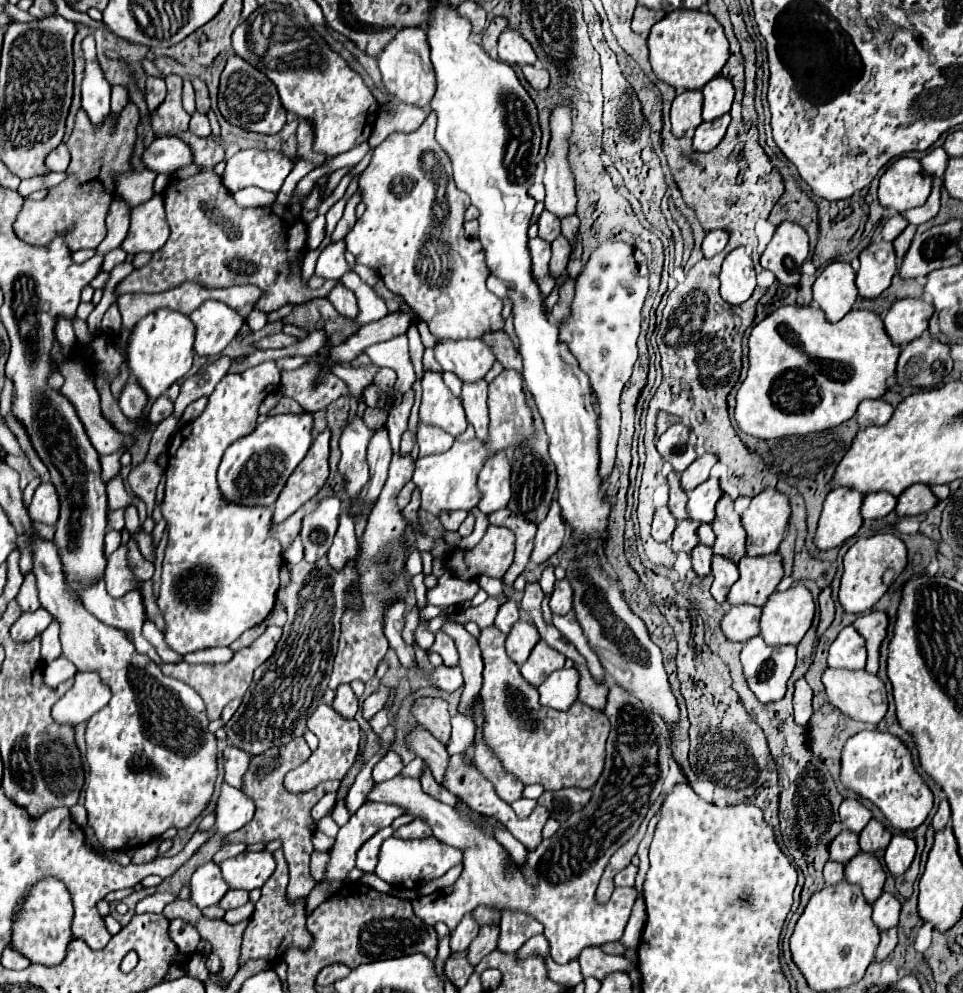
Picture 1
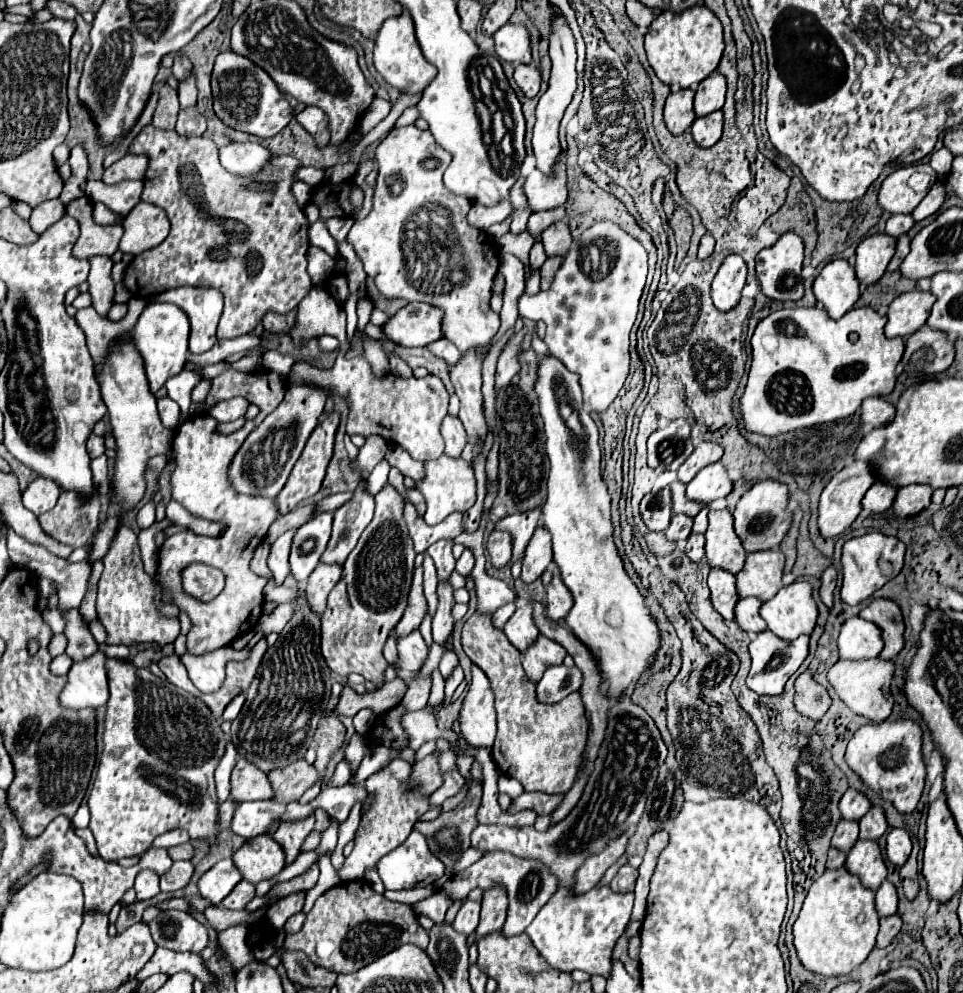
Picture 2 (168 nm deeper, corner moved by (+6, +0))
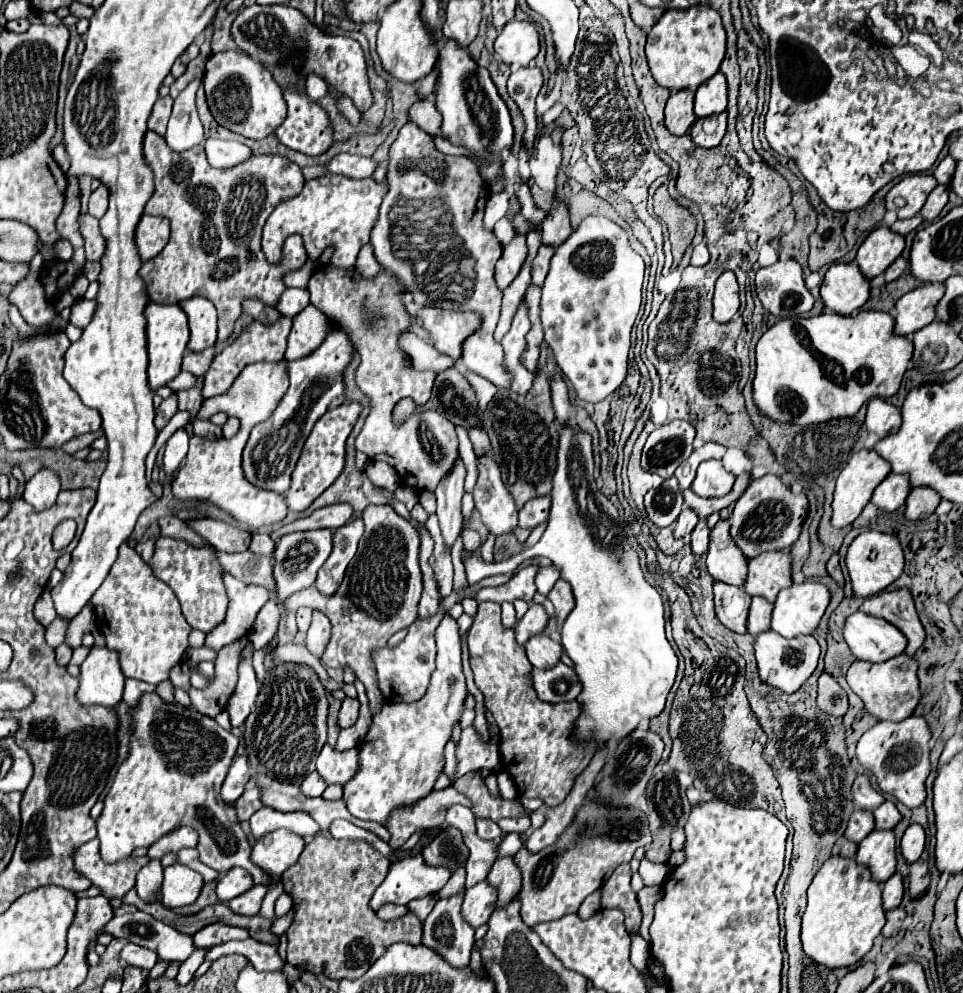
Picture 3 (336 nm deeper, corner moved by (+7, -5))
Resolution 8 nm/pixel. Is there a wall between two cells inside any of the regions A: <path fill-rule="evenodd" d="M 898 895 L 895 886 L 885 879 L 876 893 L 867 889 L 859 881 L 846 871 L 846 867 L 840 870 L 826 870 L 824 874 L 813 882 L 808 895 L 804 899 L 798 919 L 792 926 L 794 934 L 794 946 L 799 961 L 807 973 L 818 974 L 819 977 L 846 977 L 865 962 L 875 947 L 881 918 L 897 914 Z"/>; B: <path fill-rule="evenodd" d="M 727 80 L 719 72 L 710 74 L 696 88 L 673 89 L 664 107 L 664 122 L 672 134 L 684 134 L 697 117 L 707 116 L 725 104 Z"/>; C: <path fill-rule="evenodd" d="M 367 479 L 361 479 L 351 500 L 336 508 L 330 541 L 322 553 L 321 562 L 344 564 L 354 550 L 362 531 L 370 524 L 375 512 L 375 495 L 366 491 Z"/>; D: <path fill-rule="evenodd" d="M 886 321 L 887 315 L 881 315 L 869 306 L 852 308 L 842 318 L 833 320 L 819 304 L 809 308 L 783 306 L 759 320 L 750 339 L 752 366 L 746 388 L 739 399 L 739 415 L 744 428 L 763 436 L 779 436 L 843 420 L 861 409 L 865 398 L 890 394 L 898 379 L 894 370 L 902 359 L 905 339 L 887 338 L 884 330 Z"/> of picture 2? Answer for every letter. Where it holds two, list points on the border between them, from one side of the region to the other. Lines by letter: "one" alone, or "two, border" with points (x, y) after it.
A: two, border (875, 893), (874, 907), (876, 913), (881, 917)
B: two, border (694, 88), (692, 104), (693, 111), (697, 116)
C: one
D: one

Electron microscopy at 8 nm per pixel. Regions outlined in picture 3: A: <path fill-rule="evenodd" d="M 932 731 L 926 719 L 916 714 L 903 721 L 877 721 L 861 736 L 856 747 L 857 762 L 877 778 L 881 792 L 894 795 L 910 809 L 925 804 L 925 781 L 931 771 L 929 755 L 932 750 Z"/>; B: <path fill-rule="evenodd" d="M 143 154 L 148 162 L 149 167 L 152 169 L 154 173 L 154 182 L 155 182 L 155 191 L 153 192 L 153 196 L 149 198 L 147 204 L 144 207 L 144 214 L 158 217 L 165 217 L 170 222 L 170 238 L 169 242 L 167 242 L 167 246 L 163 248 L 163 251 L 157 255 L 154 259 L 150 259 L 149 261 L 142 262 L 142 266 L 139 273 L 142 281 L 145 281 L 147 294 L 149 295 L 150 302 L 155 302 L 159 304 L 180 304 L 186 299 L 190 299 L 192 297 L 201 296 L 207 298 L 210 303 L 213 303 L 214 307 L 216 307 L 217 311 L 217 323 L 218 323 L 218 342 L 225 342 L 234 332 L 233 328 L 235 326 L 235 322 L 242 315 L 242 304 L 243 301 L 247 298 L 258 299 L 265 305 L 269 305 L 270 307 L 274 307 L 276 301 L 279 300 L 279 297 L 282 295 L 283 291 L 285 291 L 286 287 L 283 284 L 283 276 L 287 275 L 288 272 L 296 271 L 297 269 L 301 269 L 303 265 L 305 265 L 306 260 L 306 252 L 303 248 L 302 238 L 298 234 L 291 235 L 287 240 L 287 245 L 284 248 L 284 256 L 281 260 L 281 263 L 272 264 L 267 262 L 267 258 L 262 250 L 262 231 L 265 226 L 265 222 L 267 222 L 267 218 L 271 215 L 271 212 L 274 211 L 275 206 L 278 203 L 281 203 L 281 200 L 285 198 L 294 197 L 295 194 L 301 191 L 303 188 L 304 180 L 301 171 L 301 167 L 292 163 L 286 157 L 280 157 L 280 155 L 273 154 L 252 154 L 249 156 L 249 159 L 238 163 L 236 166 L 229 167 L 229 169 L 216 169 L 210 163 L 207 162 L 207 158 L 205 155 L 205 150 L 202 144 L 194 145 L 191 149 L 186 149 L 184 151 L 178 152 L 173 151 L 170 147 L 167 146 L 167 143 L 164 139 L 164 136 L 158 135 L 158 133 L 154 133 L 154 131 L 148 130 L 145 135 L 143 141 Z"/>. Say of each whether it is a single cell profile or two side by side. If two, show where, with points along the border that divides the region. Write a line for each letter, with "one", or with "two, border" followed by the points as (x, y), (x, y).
A: one
B: one

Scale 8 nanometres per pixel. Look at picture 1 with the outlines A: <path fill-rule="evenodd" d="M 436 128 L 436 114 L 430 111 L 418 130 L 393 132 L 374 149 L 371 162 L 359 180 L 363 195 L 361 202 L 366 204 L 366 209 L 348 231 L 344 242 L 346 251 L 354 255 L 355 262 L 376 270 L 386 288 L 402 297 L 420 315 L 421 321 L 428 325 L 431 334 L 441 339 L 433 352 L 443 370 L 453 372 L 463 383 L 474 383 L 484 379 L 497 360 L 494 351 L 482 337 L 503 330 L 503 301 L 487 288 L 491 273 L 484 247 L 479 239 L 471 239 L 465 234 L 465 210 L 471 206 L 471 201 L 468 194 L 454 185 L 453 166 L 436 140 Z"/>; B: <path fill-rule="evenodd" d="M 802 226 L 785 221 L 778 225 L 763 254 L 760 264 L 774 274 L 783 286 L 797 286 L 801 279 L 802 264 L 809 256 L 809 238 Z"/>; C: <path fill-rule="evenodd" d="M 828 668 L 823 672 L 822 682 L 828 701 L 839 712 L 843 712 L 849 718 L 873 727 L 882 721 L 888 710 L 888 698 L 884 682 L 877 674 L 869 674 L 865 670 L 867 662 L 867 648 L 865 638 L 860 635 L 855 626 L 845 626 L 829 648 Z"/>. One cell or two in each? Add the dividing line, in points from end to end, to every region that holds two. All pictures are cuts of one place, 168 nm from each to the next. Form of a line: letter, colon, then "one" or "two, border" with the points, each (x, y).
A: two, border (481, 339), (461, 339), (441, 340)
B: one
C: two, border (829, 667), (847, 669), (864, 669)

